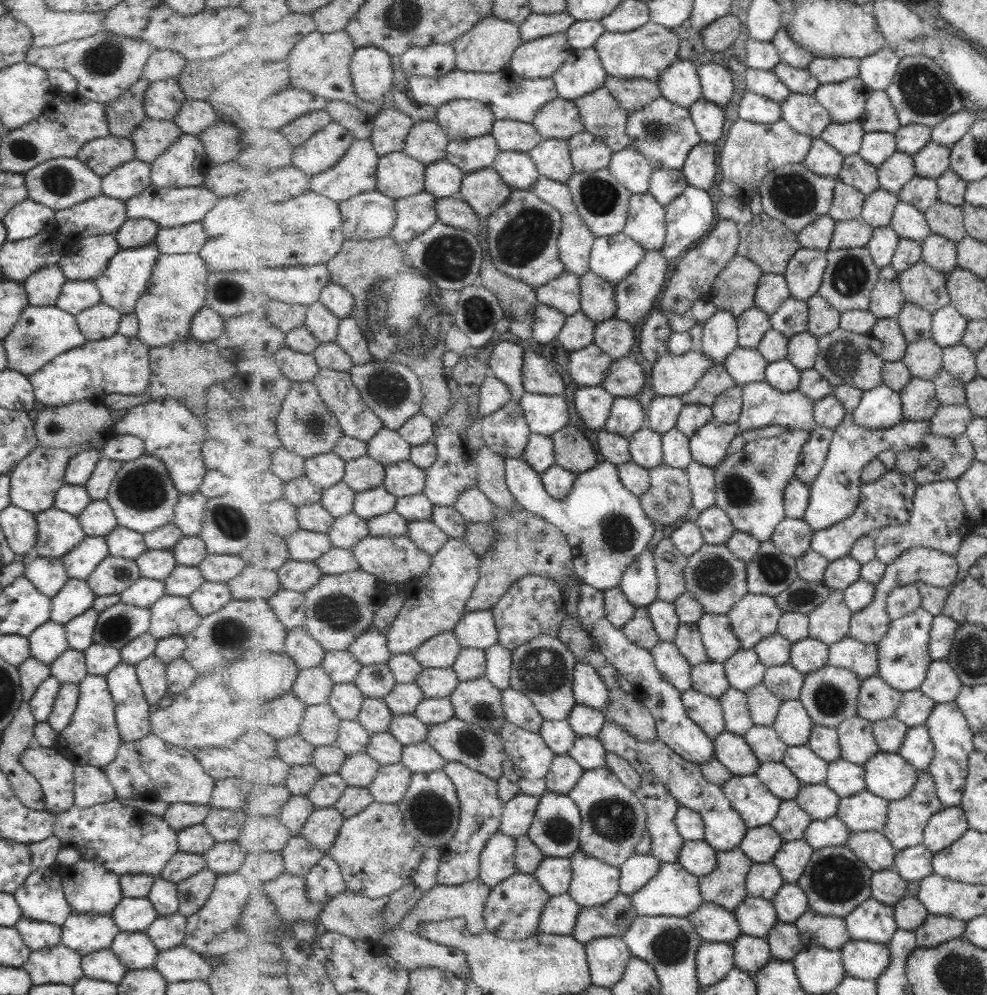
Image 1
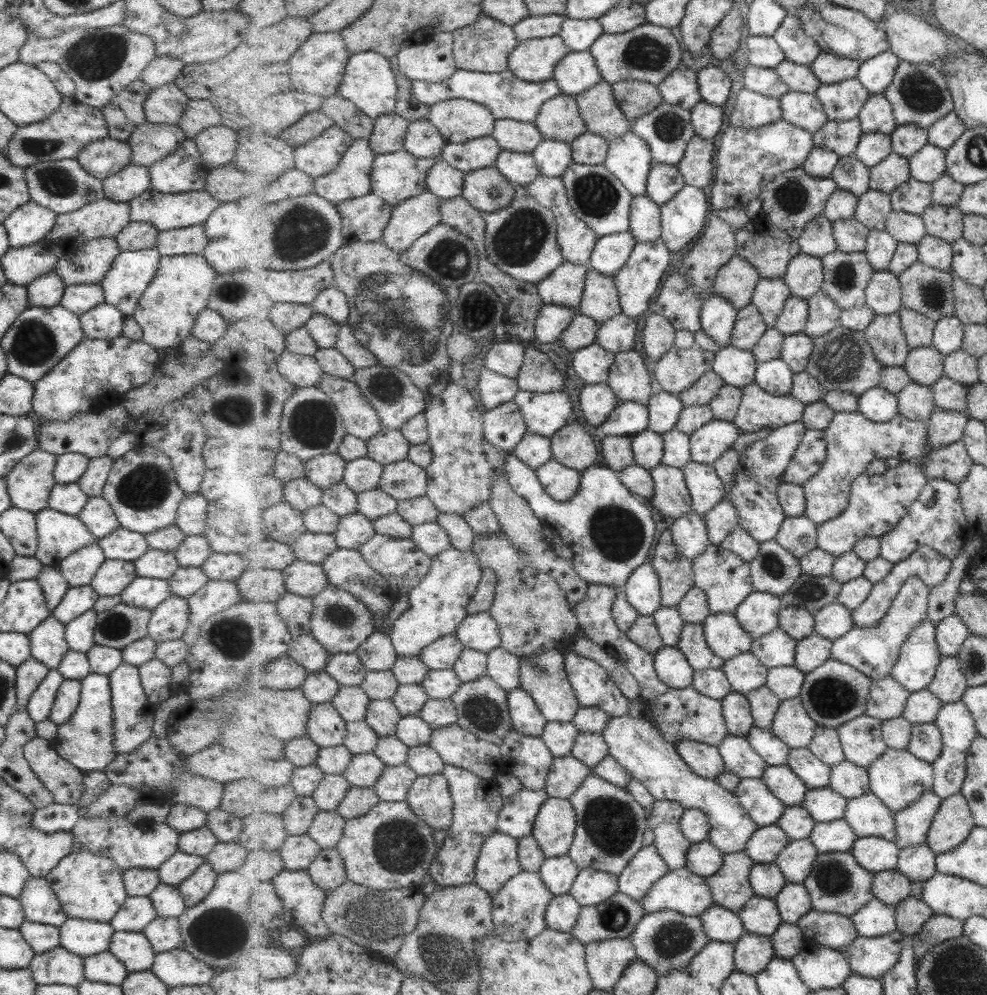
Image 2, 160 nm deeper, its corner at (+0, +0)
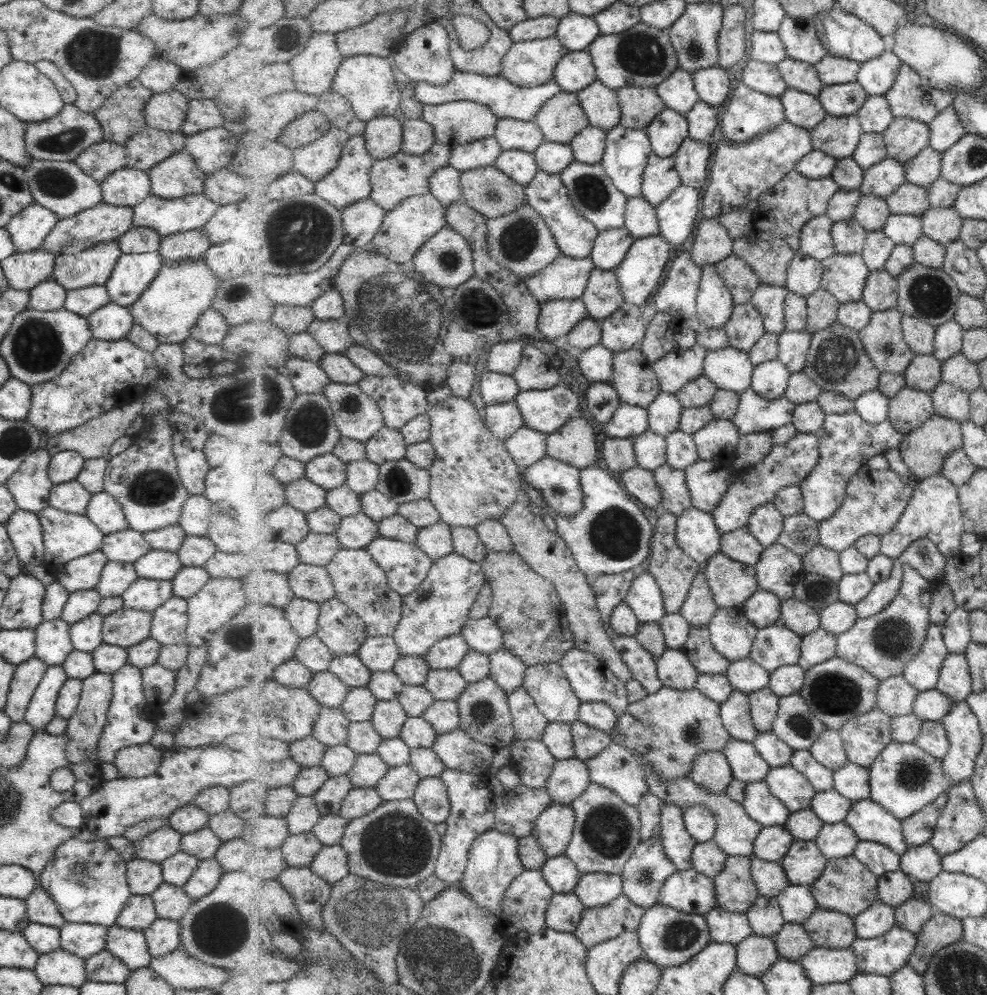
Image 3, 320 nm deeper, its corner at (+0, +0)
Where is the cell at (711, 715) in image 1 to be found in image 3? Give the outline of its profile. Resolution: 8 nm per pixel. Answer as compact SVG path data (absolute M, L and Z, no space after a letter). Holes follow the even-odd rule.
M663 686L643 700L631 703L627 712L617 717L617 724L617 735L611 734L613 741L643 753L655 765L655 773L666 780L689 777L699 755L708 751L723 752L732 738L723 725L722 703L696 688L681 691Z

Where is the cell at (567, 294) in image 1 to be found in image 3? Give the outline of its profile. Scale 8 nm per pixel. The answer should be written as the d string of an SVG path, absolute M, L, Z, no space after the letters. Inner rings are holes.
M562 254L551 266L524 280L529 291L542 303L577 300L586 294L590 276L596 267L590 258L574 258Z

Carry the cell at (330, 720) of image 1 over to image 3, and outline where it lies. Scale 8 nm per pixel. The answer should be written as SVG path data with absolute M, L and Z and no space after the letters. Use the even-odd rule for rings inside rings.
M323 706L319 720L315 722L313 736L327 747L347 745L350 725L350 717L347 717L341 708Z

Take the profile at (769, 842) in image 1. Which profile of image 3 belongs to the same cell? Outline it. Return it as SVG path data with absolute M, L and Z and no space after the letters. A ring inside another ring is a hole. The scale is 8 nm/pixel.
M784 825L764 827L755 841L754 856L773 863L781 862L794 841Z

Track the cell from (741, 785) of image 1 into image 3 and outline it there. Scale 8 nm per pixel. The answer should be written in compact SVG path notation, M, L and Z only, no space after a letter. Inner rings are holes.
M766 781L748 783L743 802L747 814L764 827L785 825L790 818L790 809L771 793Z

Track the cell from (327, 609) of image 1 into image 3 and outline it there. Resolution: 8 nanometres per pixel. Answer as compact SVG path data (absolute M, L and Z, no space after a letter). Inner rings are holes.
M336 596L321 607L318 637L335 656L357 654L369 636L366 621Z

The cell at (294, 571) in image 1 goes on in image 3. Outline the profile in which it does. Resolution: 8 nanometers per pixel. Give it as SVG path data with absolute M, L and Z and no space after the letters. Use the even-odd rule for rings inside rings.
M301 563L287 574L297 597L321 605L336 596L334 581L327 567Z

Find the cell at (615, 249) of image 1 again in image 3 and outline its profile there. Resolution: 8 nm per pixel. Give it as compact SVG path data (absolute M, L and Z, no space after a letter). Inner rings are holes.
M625 227L600 231L590 260L603 270L614 270L626 261L635 240Z

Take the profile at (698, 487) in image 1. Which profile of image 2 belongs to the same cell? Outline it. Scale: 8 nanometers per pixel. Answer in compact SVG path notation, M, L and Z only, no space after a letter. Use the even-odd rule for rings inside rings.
M691 461L684 469L695 512L704 517L727 498L726 484L714 465Z

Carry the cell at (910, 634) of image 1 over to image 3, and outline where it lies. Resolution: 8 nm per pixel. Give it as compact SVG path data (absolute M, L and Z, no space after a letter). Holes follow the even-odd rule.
M932 623L921 650L909 661L903 676L920 691L935 689L938 686L944 660L950 653L942 625Z

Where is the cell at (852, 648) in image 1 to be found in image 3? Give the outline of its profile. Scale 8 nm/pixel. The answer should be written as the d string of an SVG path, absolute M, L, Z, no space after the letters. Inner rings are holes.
M906 566L901 590L893 602L875 616L858 617L853 628L838 635L838 656L866 668L880 681L903 675L909 661L921 650L933 623L930 606L936 587L918 570Z

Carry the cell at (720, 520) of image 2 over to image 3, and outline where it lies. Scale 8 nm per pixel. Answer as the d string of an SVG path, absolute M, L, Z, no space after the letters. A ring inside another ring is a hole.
M800 432L789 443L776 444L758 464L739 472L739 485L732 484L719 506L711 514L722 535L745 527L752 512L767 503L773 503L782 488L800 485L818 466L821 459L821 440L818 433Z

